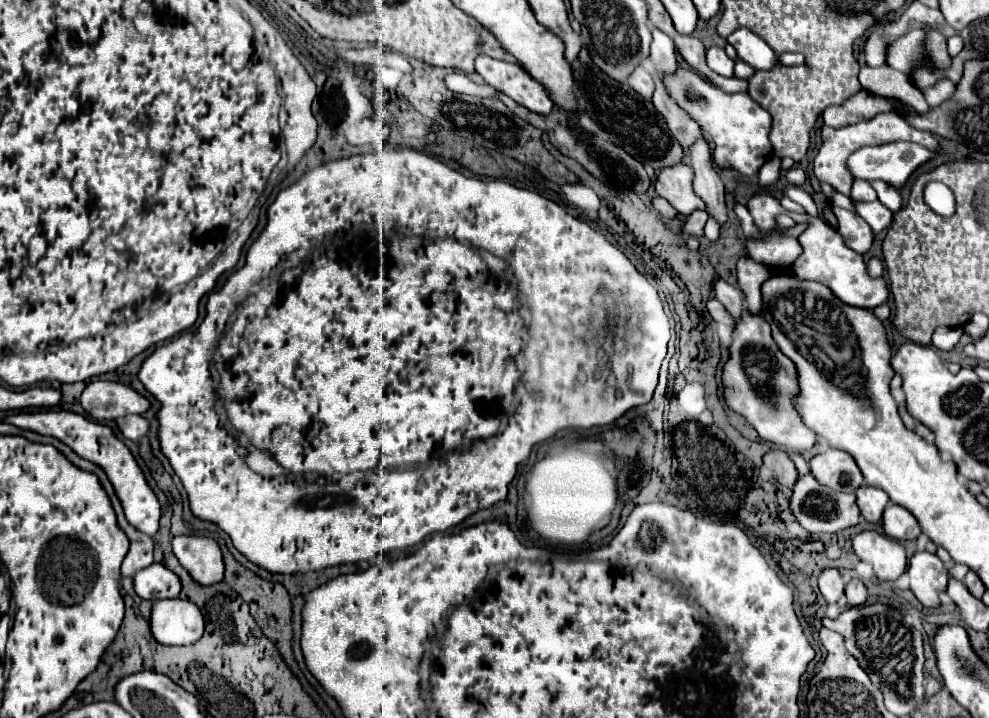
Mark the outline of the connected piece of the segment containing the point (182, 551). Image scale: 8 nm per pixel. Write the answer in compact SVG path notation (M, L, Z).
M176 536L172 538L174 556L190 572L192 580L210 586L224 580L224 562L218 544L212 538Z

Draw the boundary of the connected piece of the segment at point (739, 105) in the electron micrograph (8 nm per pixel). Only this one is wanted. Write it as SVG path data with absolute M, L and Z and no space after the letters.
M678 68L674 76L664 78L670 96L684 108L692 120L704 128L714 142L714 164L720 168L734 168L744 176L756 176L758 168L772 156L772 146L768 140L772 116L760 108L746 92L726 94L712 84L708 84L700 74L690 68Z

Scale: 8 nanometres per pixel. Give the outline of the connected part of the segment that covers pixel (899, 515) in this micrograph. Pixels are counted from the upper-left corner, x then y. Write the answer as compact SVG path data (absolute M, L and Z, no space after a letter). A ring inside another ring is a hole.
M890 502L884 510L882 528L884 534L892 540L916 540L920 536L920 528L914 516L906 512L906 508L896 506L894 502Z

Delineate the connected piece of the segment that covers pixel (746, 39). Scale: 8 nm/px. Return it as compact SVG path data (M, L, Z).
M736 30L728 36L728 44L732 44L738 52L738 58L750 64L754 70L770 70L776 64L776 54L772 48L750 30Z

